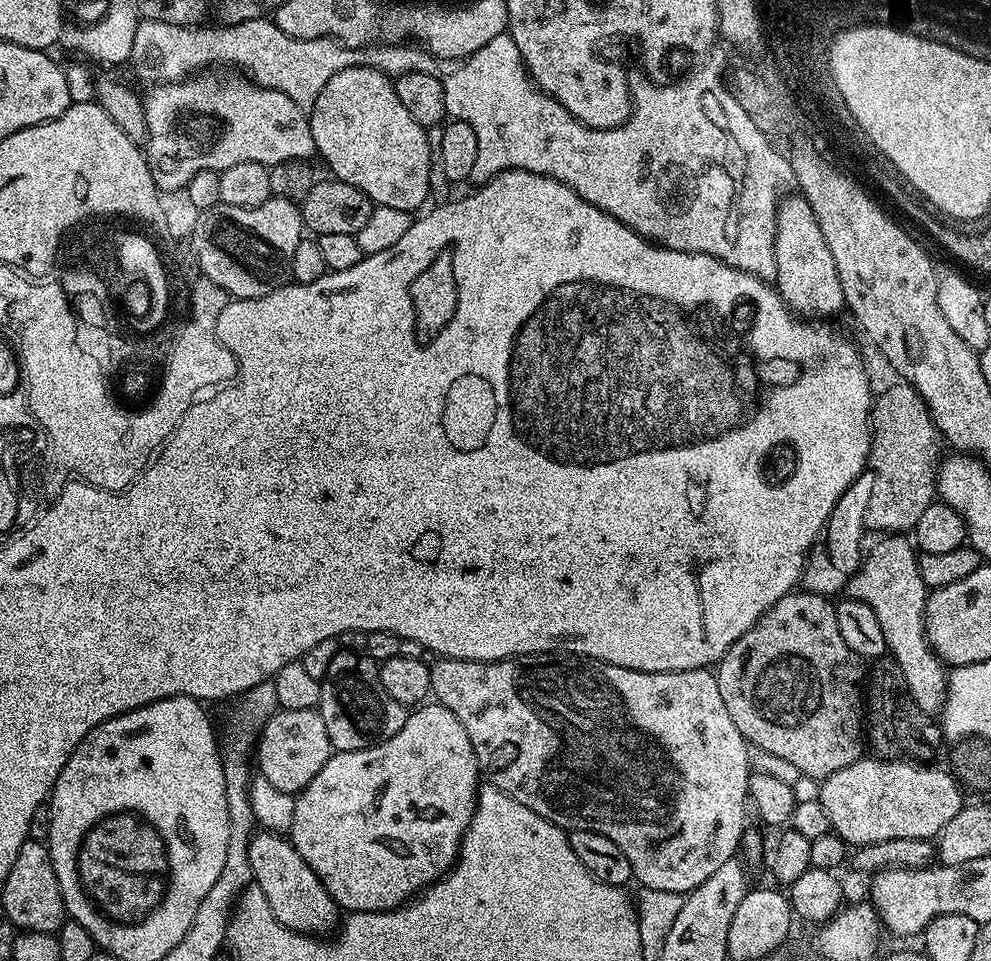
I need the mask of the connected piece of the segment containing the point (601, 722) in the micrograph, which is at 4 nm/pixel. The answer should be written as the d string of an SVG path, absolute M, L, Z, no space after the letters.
M542 652L538 656L517 656L511 660L449 660L440 658L431 665L431 695L435 703L441 704L458 722L474 746L480 775L487 783L493 784L499 792L522 802L534 814L546 818L559 828L574 832L593 832L610 838L626 854L632 875L637 885L653 890L668 890L681 894L693 892L710 874L715 874L725 862L730 862L739 853L740 839L743 838L750 816L748 780L754 771L750 763L750 745L744 735L734 726L734 718L722 702L715 675L708 668L695 668L681 672L643 672L630 670L600 660L590 660L571 654Z

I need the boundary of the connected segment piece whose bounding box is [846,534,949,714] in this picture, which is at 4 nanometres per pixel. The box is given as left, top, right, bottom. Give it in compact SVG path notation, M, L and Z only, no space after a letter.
M888 534L872 548L872 553L865 555L860 562L860 569L854 573L846 589L847 595L858 602L866 602L870 610L878 618L878 626L882 626L882 634L886 634L887 655L902 666L902 674L906 674L906 682L914 702L923 712L936 714L944 707L944 699L948 693L949 673L946 665L928 645L928 635L924 629L924 607L928 601L930 589L922 582L920 577L920 558L913 541L904 534Z

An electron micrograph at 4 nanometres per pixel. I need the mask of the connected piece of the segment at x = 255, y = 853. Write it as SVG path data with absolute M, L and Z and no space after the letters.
M257 831L248 847L248 861L252 879L262 890L279 924L305 934L328 934L337 927L336 901L326 890L326 886L322 886L318 874L314 874L314 870L306 866L306 858L298 854L287 835L275 836L272 832Z

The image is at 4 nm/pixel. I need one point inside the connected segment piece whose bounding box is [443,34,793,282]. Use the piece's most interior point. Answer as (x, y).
(688, 170)

